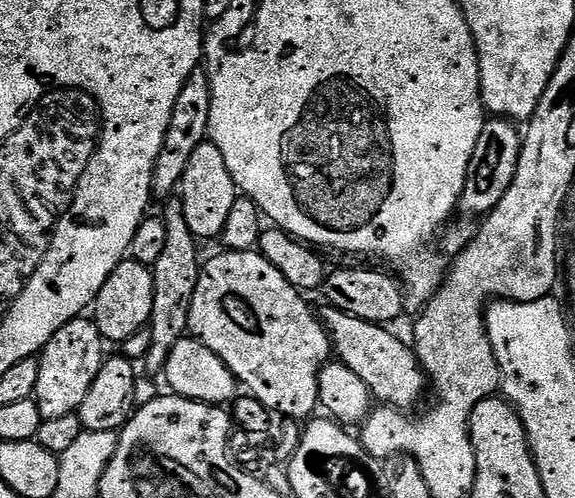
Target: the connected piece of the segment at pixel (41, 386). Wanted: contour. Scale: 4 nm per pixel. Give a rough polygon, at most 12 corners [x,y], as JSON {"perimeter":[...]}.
{"perimeter":[[91,317],[57,329],[38,356],[44,420],[78,412],[105,360]]}

